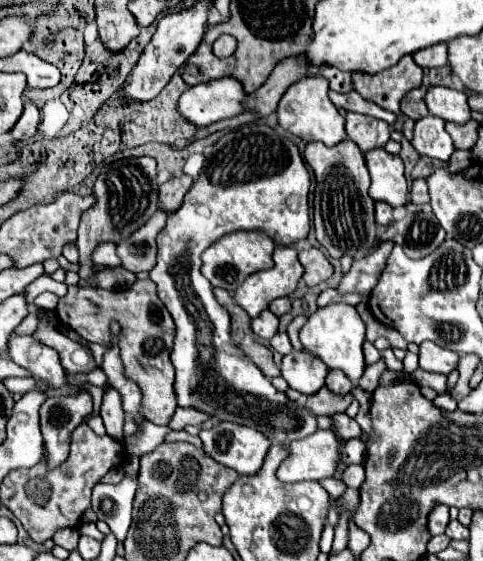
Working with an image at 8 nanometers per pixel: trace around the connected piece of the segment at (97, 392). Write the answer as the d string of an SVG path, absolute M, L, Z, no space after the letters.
M86 385L85 389L90 392L93 397L93 409L95 414L92 413L92 415L98 415L100 413L100 406L102 404L104 390L101 387L93 385Z

